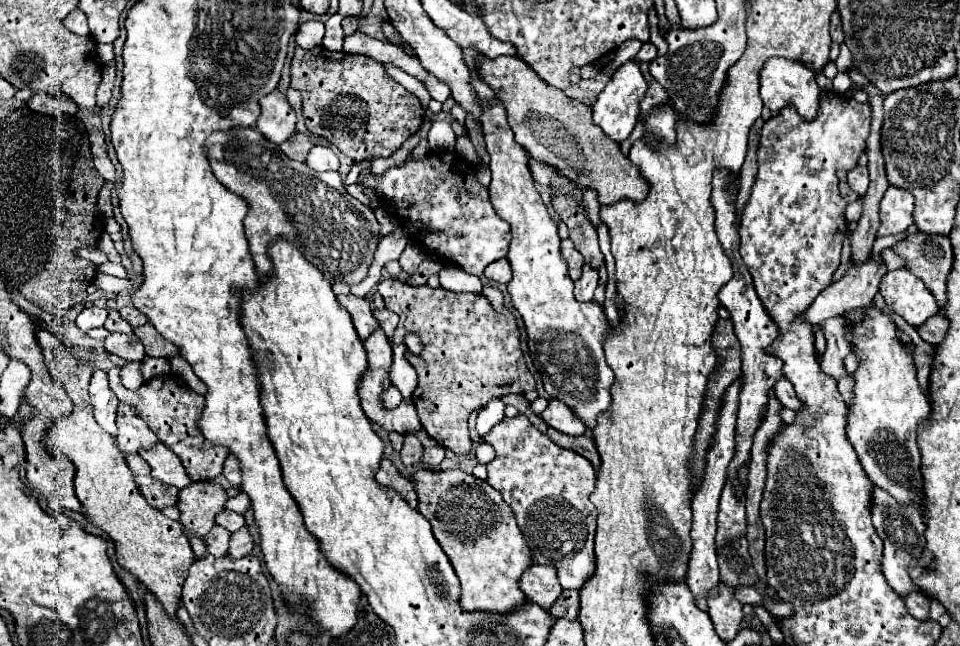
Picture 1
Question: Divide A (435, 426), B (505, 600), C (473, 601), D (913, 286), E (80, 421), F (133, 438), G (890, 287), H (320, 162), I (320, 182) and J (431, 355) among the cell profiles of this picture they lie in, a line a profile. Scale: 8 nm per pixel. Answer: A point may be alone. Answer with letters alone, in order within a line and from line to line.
A J
B C
D G
E
F
H
I

